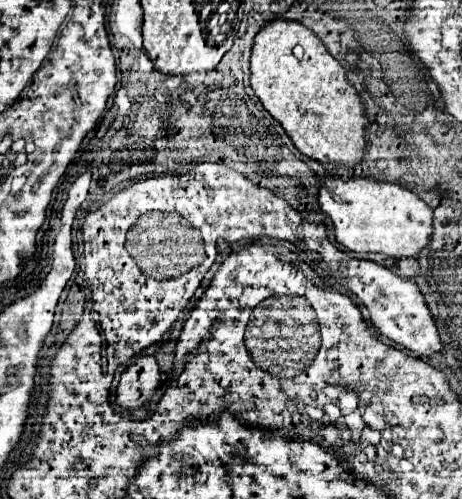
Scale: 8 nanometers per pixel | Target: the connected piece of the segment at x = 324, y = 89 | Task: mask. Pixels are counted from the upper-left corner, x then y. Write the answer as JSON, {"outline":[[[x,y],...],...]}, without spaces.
{"outline":[[[273,20],[261,28],[261,32],[255,36],[255,46],[251,52],[251,88],[259,96],[263,108],[283,126],[283,130],[301,154],[321,164],[331,162],[345,168],[353,168],[363,160],[363,152],[367,146],[365,128],[369,124],[365,116],[365,106],[361,104],[357,90],[349,84],[345,68],[303,24]]]}

